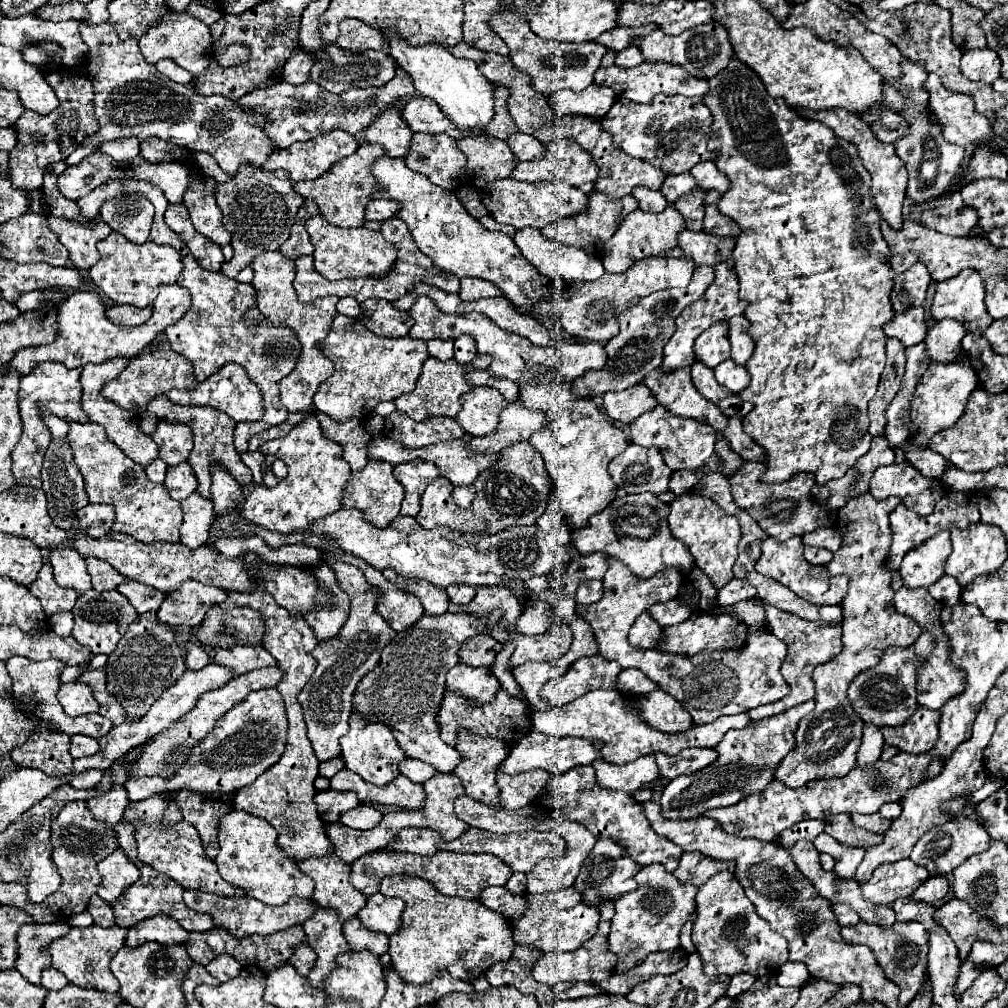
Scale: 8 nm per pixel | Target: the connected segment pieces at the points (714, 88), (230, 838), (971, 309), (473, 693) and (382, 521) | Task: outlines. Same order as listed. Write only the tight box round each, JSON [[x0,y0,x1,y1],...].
[[703,57,895,485],[215,809,313,905],[931,269,993,335],[447,663,501,707],[343,461,405,527]]

